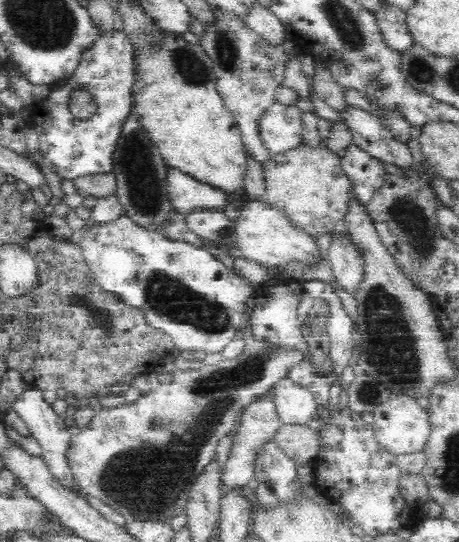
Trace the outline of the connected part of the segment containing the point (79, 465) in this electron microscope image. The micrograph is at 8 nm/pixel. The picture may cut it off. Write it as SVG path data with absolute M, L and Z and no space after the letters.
M248 325L242 327L241 333L244 334L245 347L244 351L242 351L238 357L235 357L235 359L226 360L223 358L217 365L208 366L204 364L198 369L178 369L178 371L174 371L174 373L168 373L168 375L172 377L170 383L160 384L158 387L146 391L146 393L140 396L135 402L129 403L128 405L120 403L120 405L116 405L116 407L100 406L96 409L96 415L88 421L85 428L80 428L80 431L76 434L69 433L69 441L67 449L65 450L64 460L66 460L66 466L68 466L68 471L77 489L80 489L83 493L91 495L92 497L101 499L106 505L110 505L116 513L124 518L125 523L130 520L170 521L174 516L182 514L184 507L187 507L188 491L194 487L197 479L205 472L207 465L214 461L215 452L220 439L231 436L232 429L236 429L236 425L238 425L238 423L236 423L237 414L241 414L245 407L258 401L276 384L288 378L290 371L304 360L305 355L302 350L288 347L277 341L268 342L257 339L257 335L255 335L254 331L250 329Z

